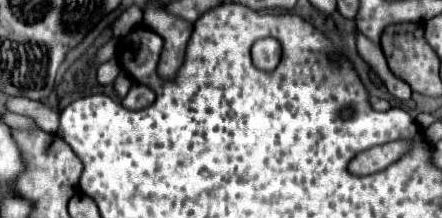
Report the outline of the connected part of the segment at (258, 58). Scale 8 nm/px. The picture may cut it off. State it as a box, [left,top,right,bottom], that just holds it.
[252,38,280,72]

